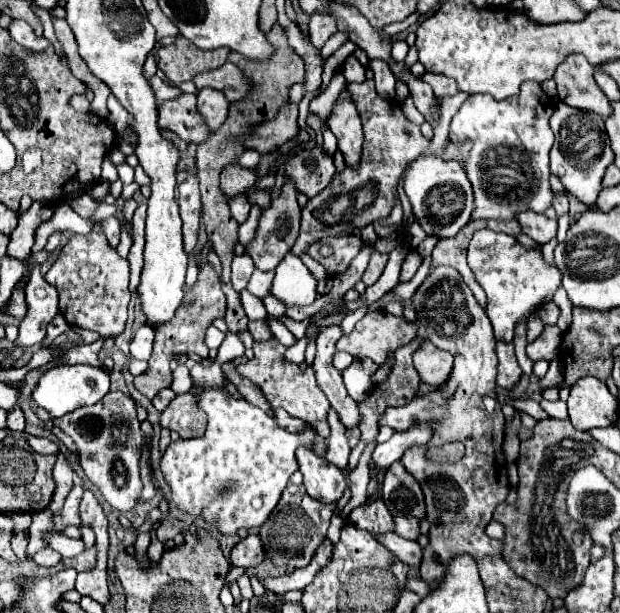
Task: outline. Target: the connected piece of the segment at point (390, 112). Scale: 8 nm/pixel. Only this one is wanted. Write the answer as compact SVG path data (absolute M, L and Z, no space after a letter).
M367 79L363 83L349 83L347 89L363 121L363 131L365 131L363 159L357 169L345 167L343 175L341 173L335 175L335 181L331 181L323 189L323 193L319 193L319 197L307 201L307 205L303 207L299 239L291 249L291 253L297 255L307 253L309 245L319 243L325 237L349 235L353 227L365 227L375 219L387 217L395 205L399 175L403 173L405 165L417 159L431 143L429 139L423 137L419 127L403 115L395 99L383 99L377 95L373 81Z

